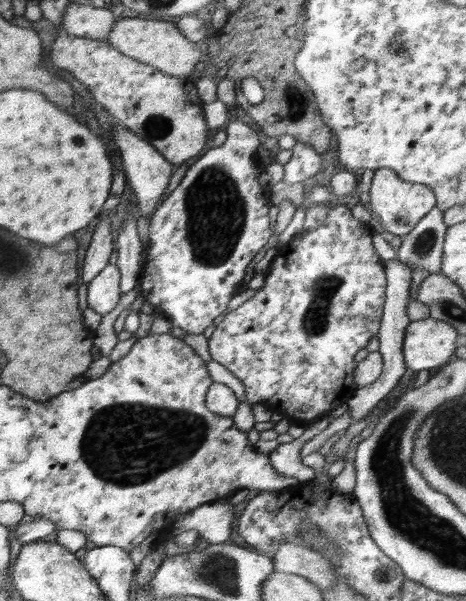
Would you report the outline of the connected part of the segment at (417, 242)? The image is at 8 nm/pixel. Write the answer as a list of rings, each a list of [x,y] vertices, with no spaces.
[[[434,207],[426,216],[423,216],[419,223],[404,237],[401,246],[396,250],[396,260],[407,266],[411,271],[423,270],[425,274],[438,274],[442,266],[442,248],[447,226],[443,223],[443,211]]]

